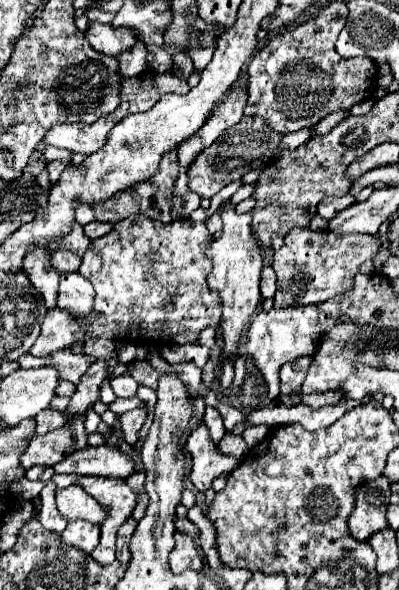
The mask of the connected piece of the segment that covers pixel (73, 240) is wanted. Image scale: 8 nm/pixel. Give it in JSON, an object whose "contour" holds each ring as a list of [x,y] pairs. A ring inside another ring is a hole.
{"contour":[[[76,223],[76,227],[72,227],[72,231],[70,231],[64,239],[52,241],[48,247],[51,251],[55,251],[60,248],[74,251],[74,253],[78,253],[78,255],[84,255],[84,253],[86,253],[86,249],[90,247],[90,239],[84,235],[82,225],[80,225],[80,223]]]}

